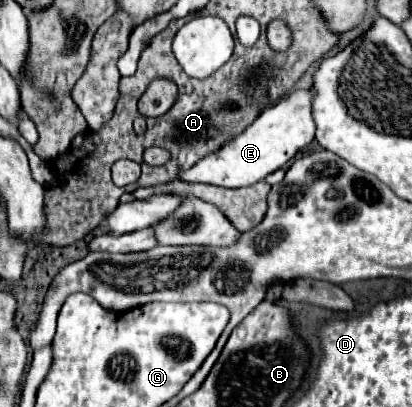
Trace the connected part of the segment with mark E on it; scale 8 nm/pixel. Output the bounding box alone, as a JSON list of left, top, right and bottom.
[179,89,315,187]

